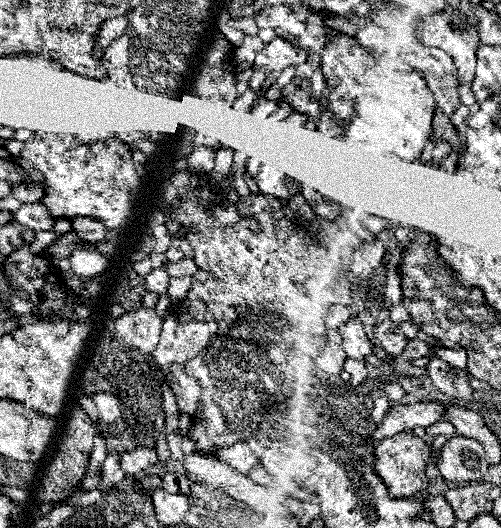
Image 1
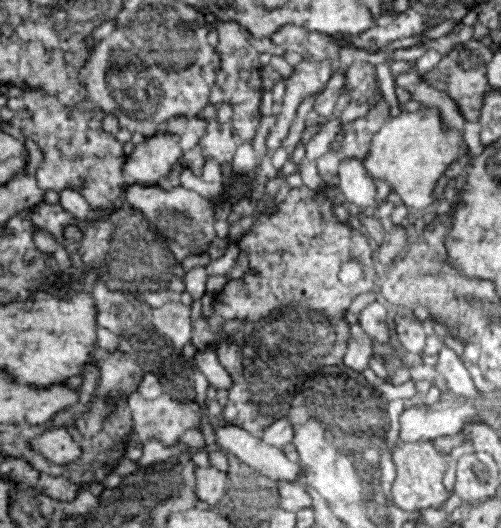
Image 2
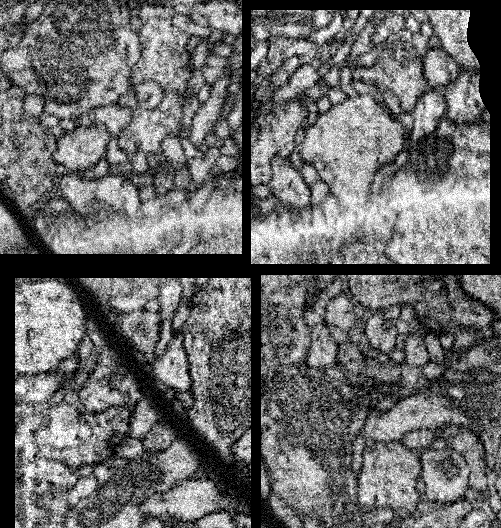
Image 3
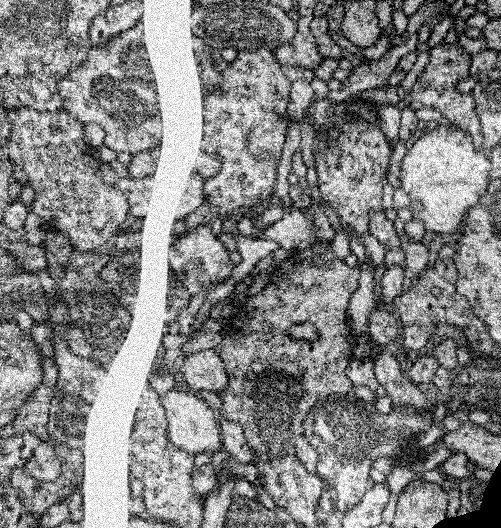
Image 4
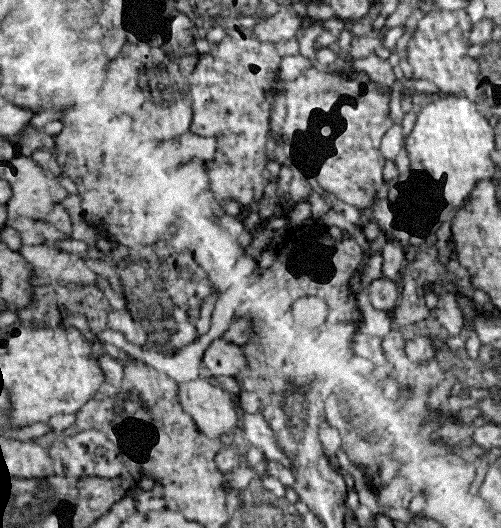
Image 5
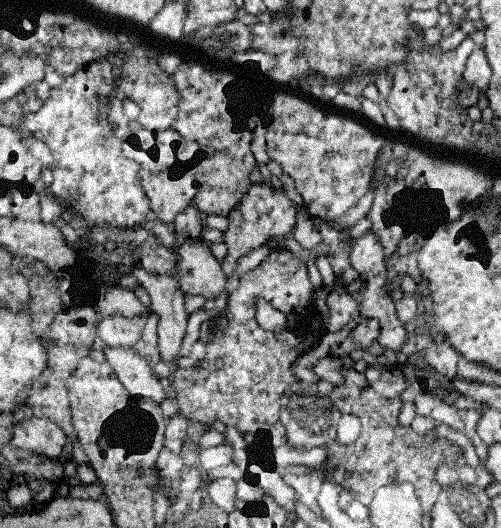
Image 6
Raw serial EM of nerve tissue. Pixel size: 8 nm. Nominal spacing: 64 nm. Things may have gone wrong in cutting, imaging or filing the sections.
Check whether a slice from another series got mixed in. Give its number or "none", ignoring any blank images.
none

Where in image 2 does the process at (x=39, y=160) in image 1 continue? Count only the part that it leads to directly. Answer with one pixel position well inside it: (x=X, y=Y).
(x=78, y=155)

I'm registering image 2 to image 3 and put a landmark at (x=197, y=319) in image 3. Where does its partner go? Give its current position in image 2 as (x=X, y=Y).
(x=223, y=317)

